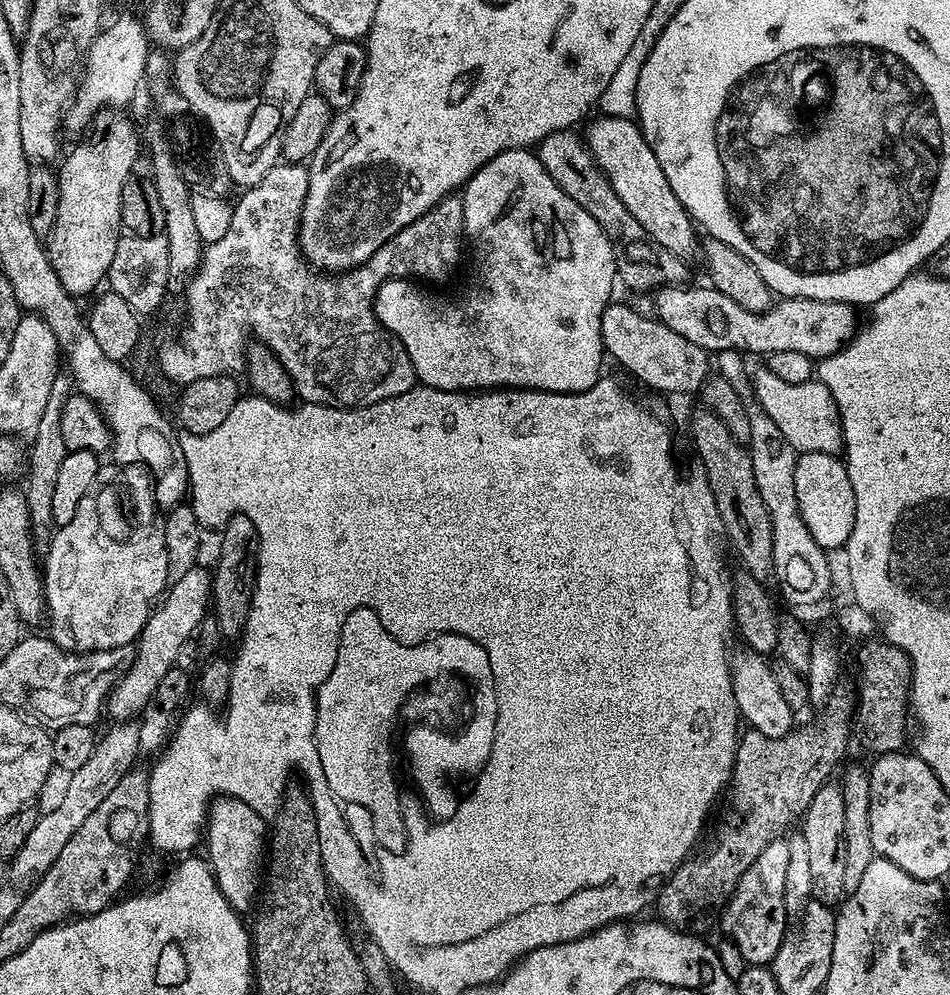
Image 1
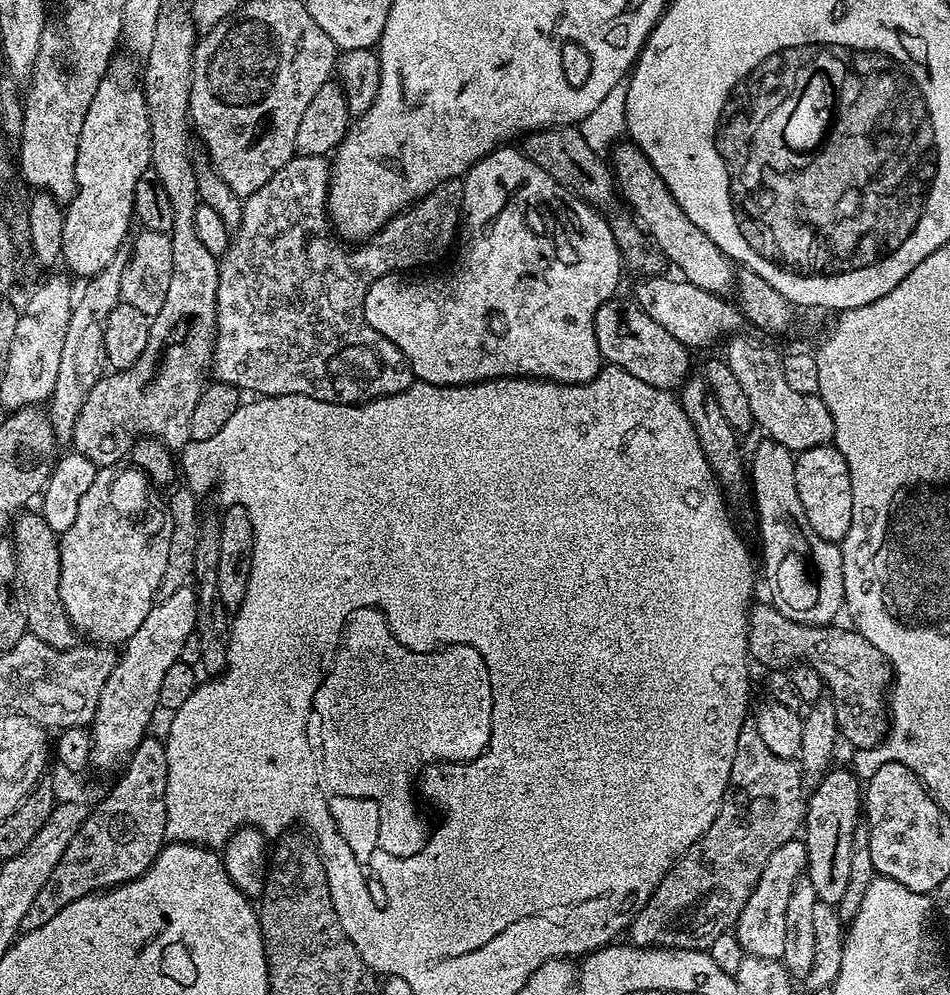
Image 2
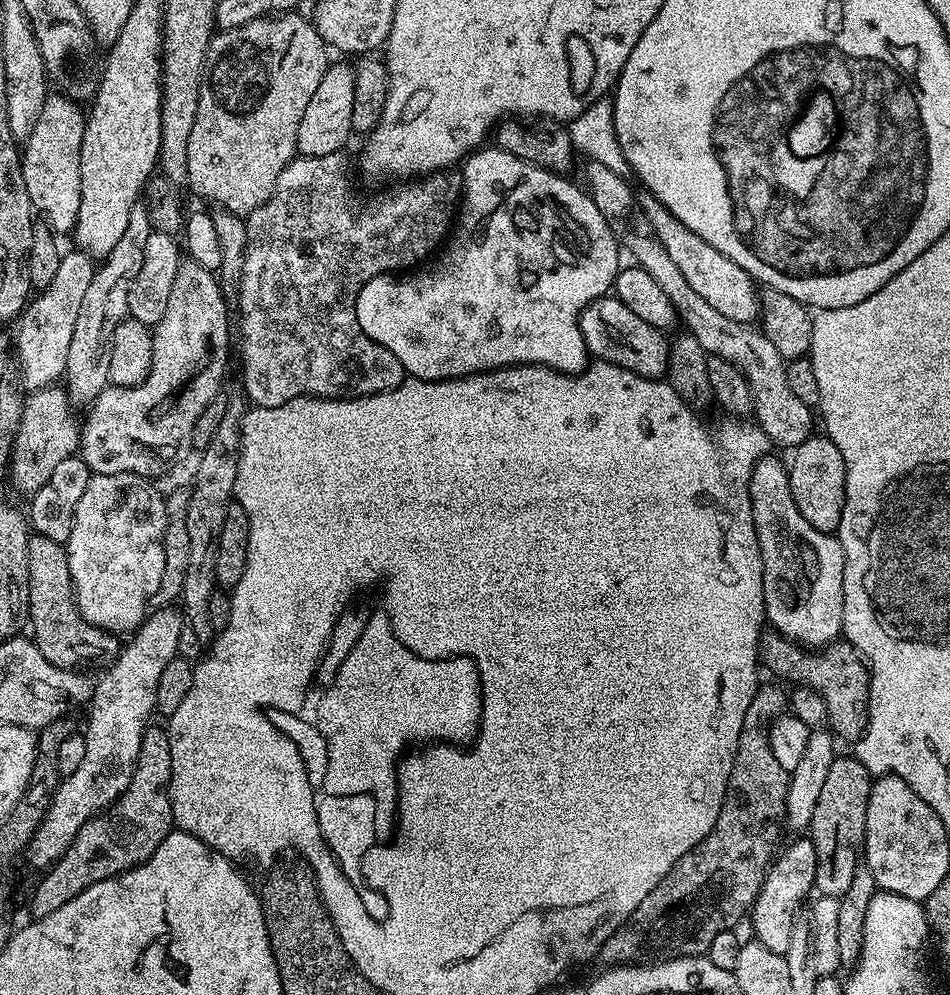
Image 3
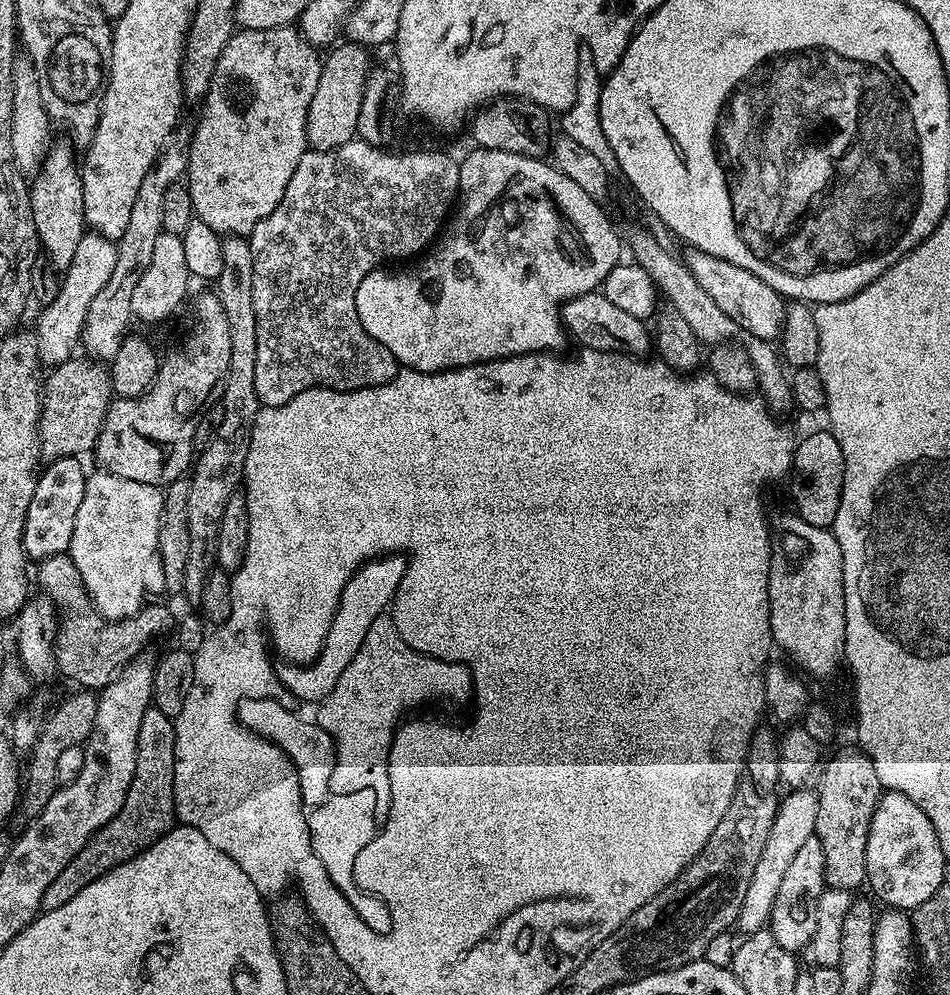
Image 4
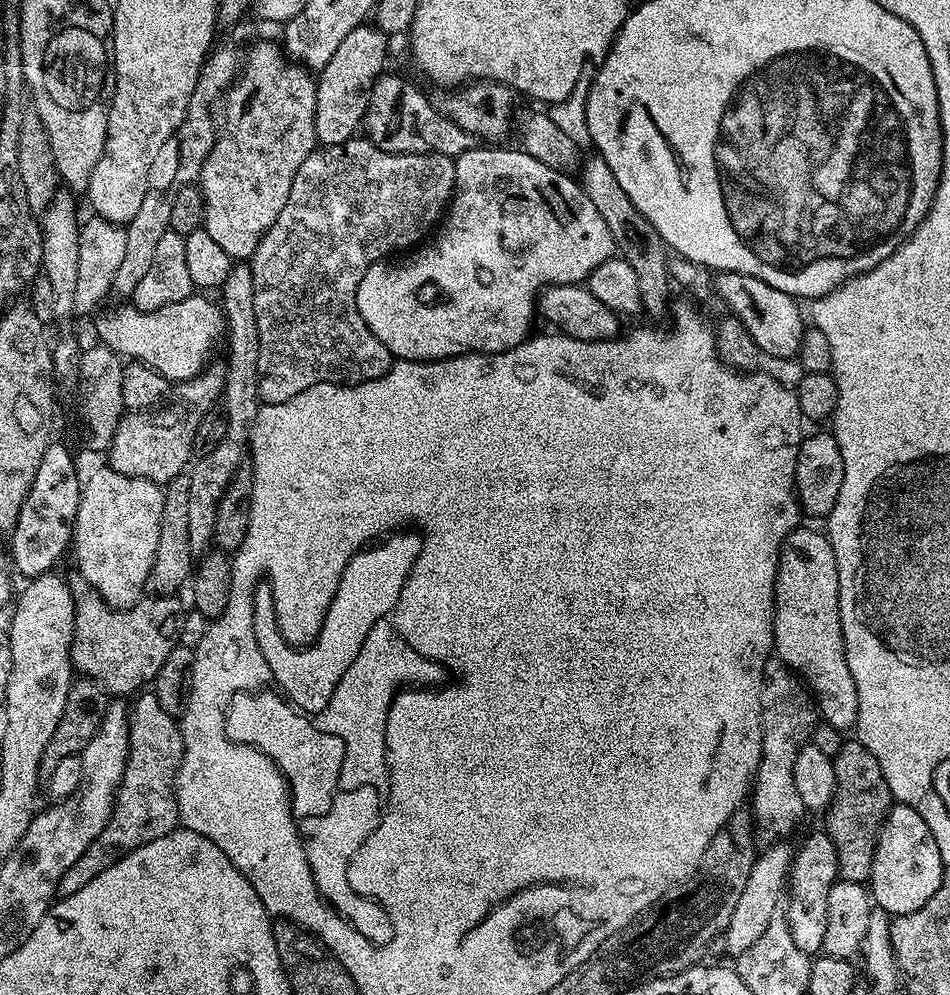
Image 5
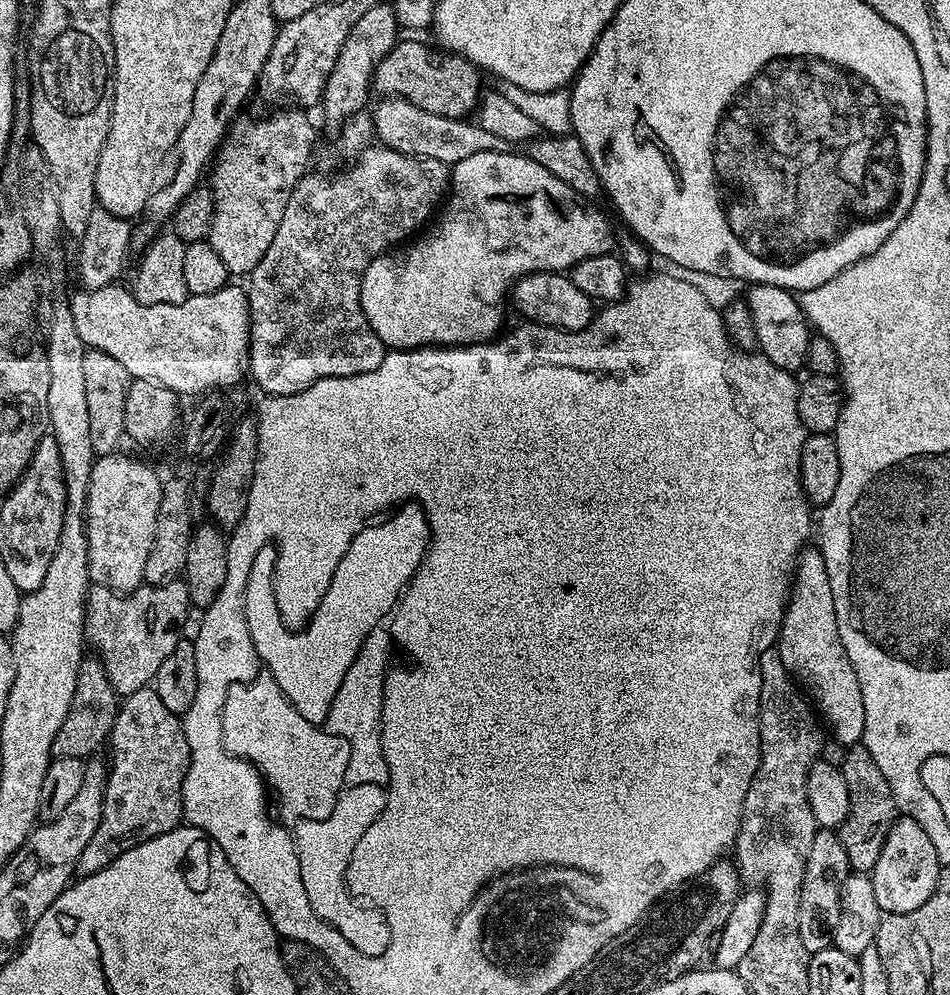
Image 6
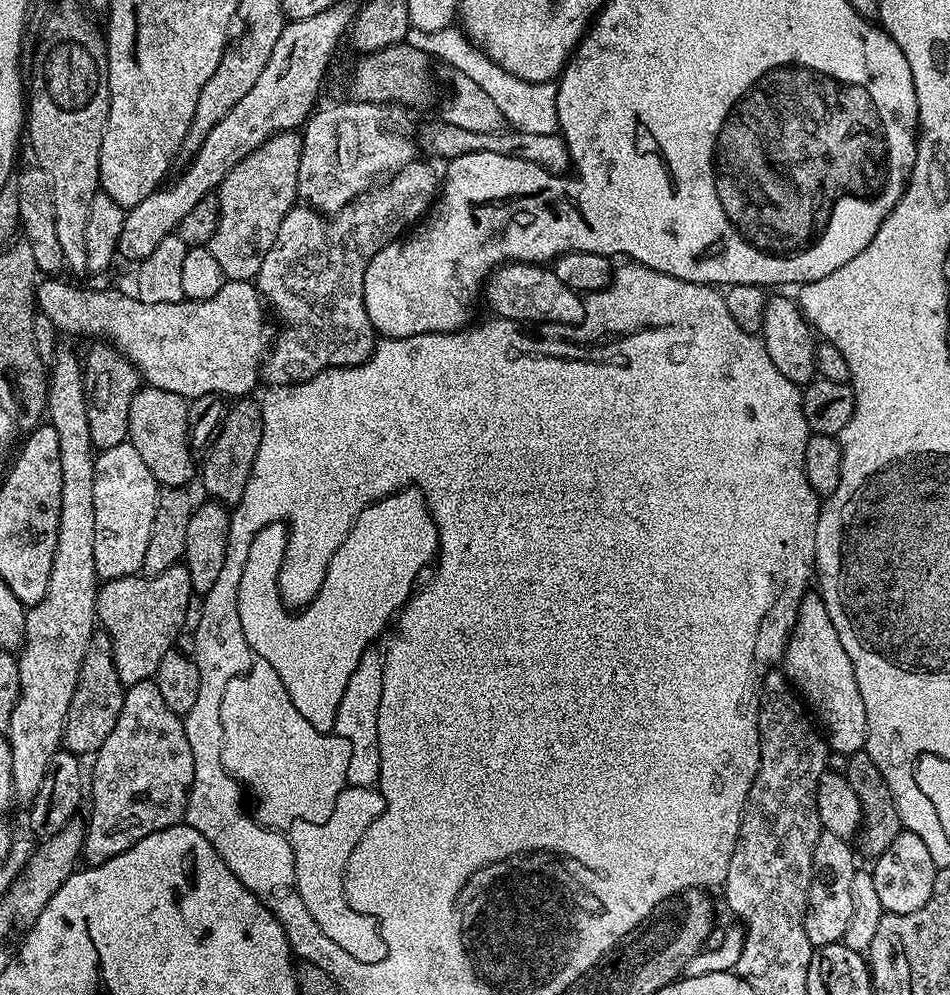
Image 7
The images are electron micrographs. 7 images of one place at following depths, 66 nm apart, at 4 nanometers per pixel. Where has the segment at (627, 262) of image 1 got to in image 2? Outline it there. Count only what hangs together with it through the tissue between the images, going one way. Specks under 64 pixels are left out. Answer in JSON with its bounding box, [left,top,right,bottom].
[522,124,666,278]

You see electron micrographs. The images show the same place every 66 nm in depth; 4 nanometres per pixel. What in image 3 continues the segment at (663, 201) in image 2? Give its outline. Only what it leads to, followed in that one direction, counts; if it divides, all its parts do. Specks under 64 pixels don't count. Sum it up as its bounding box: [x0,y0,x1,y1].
[638,195,760,324]

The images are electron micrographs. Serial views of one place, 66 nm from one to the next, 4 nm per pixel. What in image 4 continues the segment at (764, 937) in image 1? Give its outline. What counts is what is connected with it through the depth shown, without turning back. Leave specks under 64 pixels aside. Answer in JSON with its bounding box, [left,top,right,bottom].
[770,835,826,954]

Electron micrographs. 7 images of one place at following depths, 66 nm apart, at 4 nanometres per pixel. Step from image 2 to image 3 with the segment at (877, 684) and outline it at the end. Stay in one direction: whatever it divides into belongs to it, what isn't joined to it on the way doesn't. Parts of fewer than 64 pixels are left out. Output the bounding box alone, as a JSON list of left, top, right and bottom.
[759,630,870,734]

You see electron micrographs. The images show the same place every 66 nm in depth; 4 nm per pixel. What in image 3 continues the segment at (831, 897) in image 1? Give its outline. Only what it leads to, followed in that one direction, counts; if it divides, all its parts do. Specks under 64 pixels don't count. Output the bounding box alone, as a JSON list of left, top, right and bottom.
[810,754,873,896]

